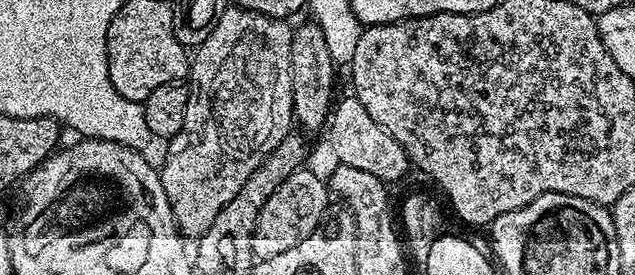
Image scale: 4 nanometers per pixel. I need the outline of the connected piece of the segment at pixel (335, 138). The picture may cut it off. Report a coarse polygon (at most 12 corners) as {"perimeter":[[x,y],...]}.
{"perimeter":[[355,95],[337,99],[326,125],[339,163],[374,178],[410,169],[402,146]]}

